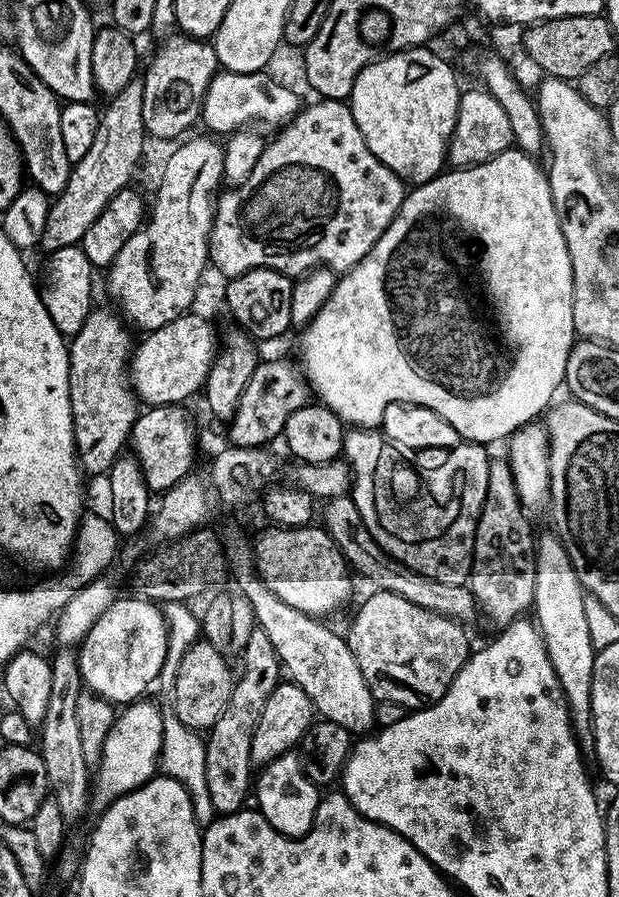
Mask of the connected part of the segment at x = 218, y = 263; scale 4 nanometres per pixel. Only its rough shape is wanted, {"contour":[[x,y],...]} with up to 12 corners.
{"contour":[[342,100],[301,107],[214,200],[224,278],[343,274],[405,181]]}

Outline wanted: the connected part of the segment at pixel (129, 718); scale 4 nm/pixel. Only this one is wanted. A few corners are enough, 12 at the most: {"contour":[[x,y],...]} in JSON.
{"contour":[[134,700],[106,734],[90,800],[107,808],[157,775],[165,716]]}

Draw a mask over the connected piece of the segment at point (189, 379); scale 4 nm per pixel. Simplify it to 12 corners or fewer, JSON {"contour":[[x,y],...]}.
{"contour":[[192,315],[147,333],[130,357],[145,405],[203,389],[218,332]]}

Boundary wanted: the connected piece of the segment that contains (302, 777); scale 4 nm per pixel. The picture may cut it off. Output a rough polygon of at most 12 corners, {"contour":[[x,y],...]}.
{"contour":[[279,756],[254,780],[255,807],[283,836],[316,823],[321,789],[301,757]]}

